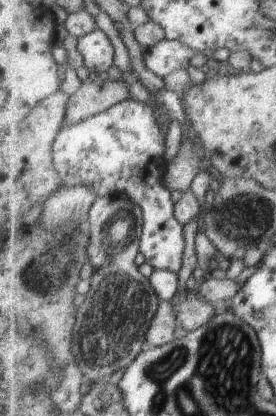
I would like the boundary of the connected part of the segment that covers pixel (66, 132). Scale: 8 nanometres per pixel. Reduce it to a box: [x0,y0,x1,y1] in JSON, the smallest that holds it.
[52,99,185,270]

